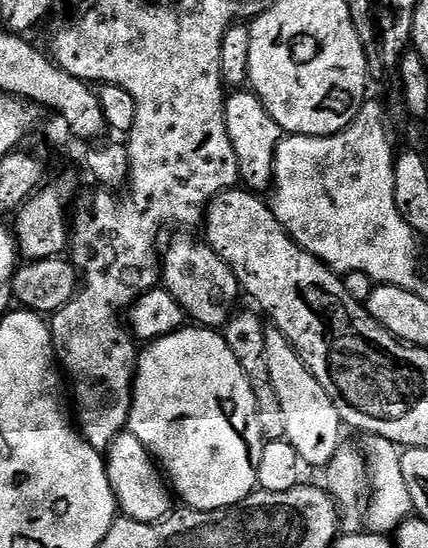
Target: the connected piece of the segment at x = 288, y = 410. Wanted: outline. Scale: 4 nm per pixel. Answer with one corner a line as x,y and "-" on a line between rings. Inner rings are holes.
265,329
266,334
266,372
270,372
270,384
274,384
274,396
278,396
278,404
282,404
286,432
284,438
298,452
301,463
305,467
327,467
335,456
336,450
342,446
340,430
342,423
338,416
338,408
334,408
334,400
326,396
326,388
318,384
314,372
306,368
302,356
286,340
281,330

